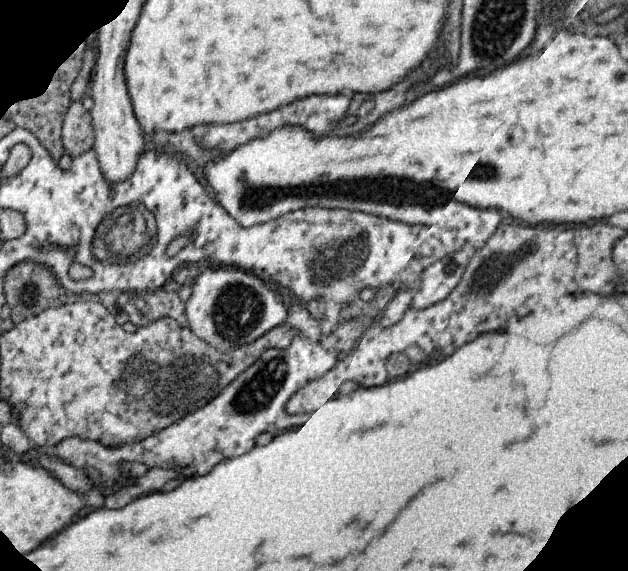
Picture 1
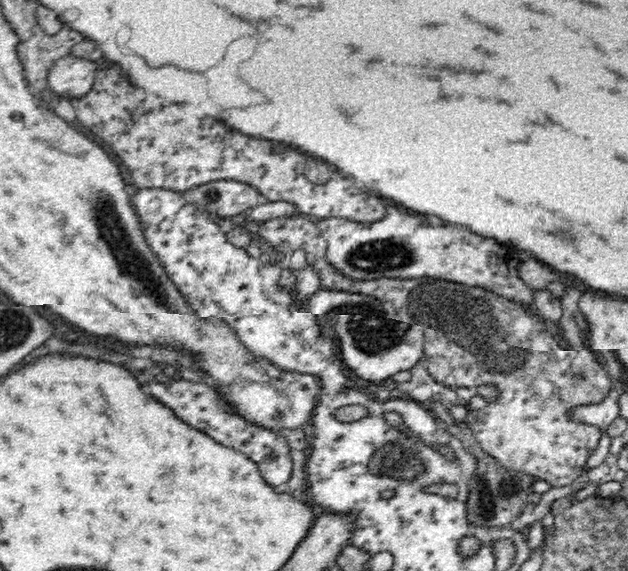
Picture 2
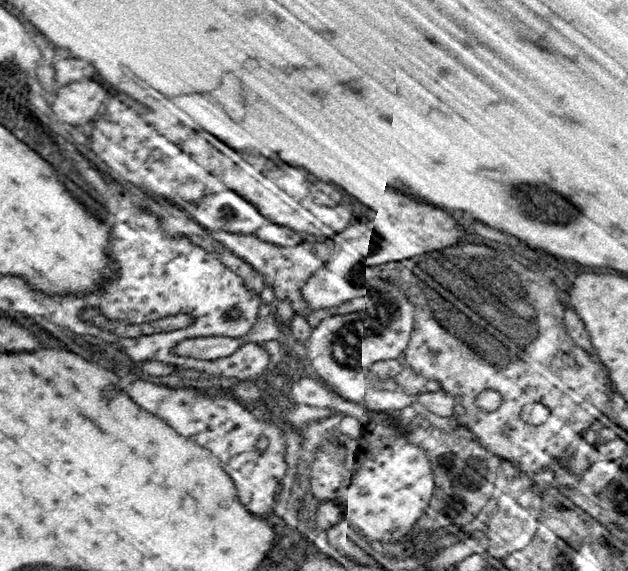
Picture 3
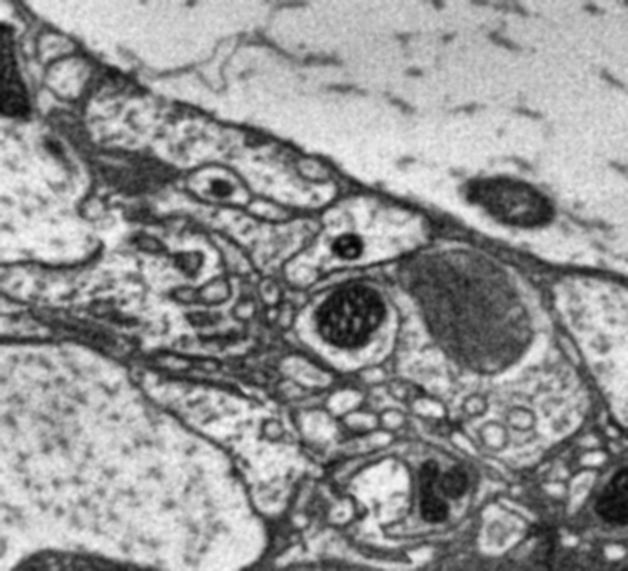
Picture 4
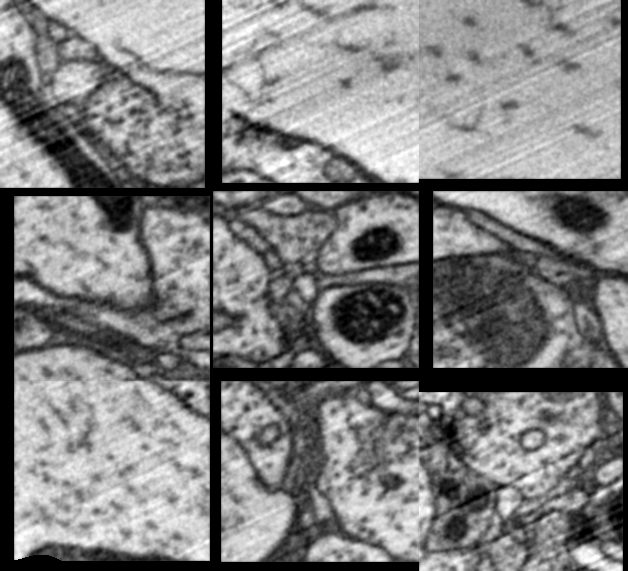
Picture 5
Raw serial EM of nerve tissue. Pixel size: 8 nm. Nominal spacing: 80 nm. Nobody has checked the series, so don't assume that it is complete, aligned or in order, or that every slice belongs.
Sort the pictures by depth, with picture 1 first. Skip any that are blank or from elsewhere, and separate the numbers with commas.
1, 2, 5, 3, 4

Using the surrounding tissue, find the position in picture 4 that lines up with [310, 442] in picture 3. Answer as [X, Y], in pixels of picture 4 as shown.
[300, 416]

